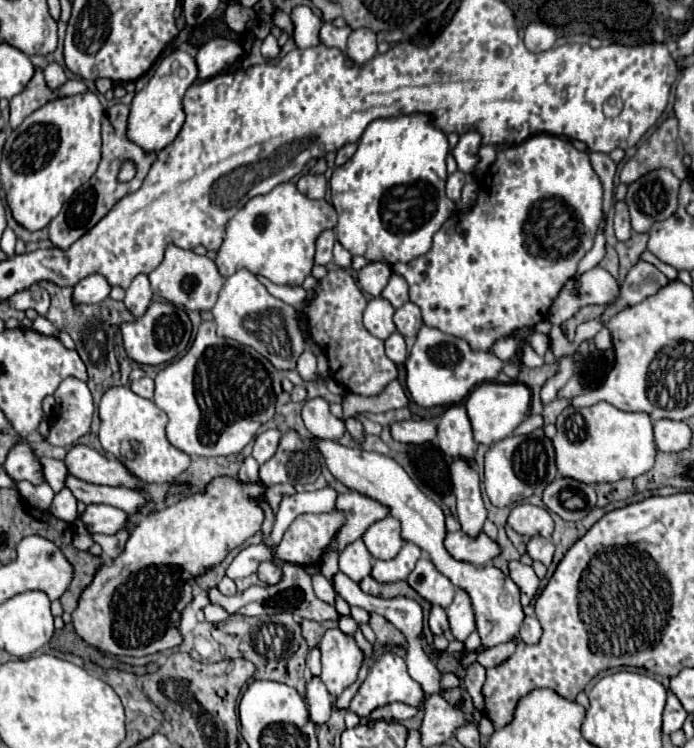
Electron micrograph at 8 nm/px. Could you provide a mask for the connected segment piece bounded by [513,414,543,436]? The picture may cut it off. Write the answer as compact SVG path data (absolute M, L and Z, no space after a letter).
M531 414L523 424L519 424L519 428L515 428L515 436L521 436L521 434L529 434L529 432L533 432L533 430L537 430L537 428L541 428L543 426L543 420L541 420L541 416L535 416L535 414Z

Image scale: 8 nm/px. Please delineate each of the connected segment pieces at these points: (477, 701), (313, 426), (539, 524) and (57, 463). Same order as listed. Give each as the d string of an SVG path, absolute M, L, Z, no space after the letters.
M473 662L469 668L467 668L467 692L469 696L473 698L473 704L475 708L479 708L483 712L483 696L481 696L481 686L483 686L483 680L485 680L485 668L477 662Z
M325 398L305 400L301 416L303 416L307 430L317 438L339 440L345 432L345 424L329 412L329 404Z
M519 504L511 510L507 524L521 536L551 538L553 518L545 508L533 504Z
M41 458L39 464L43 464L45 482L53 488L53 492L59 492L65 486L67 466L61 460L53 460L53 458Z

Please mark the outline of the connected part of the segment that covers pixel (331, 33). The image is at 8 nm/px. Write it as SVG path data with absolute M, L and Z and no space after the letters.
M323 26L321 30L321 42L327 48L339 48L341 52L345 52L345 42L347 36L351 34L351 28L335 28L335 26Z

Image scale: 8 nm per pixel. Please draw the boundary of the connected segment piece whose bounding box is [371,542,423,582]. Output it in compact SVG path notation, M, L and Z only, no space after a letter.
M407 542L393 560L387 560L387 562L375 560L371 576L375 576L375 580L379 580L379 582L405 580L421 556L423 556L423 552L415 544Z

